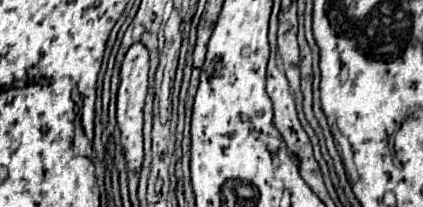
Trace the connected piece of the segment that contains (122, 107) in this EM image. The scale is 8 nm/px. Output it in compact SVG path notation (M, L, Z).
M134 44L122 62L120 70L120 84L116 100L116 120L120 130L122 130L122 146L128 162L128 178L130 184L138 184L138 174L142 168L144 160L144 148L142 148L142 108L148 92L148 50L144 44Z

